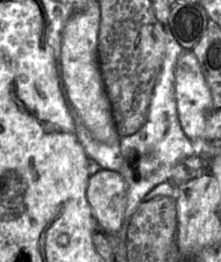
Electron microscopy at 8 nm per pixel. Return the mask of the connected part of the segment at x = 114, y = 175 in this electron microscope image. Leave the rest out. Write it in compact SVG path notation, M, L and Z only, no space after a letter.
M100 169L90 176L87 199L95 222L106 233L118 234L127 204L126 183L120 172Z

